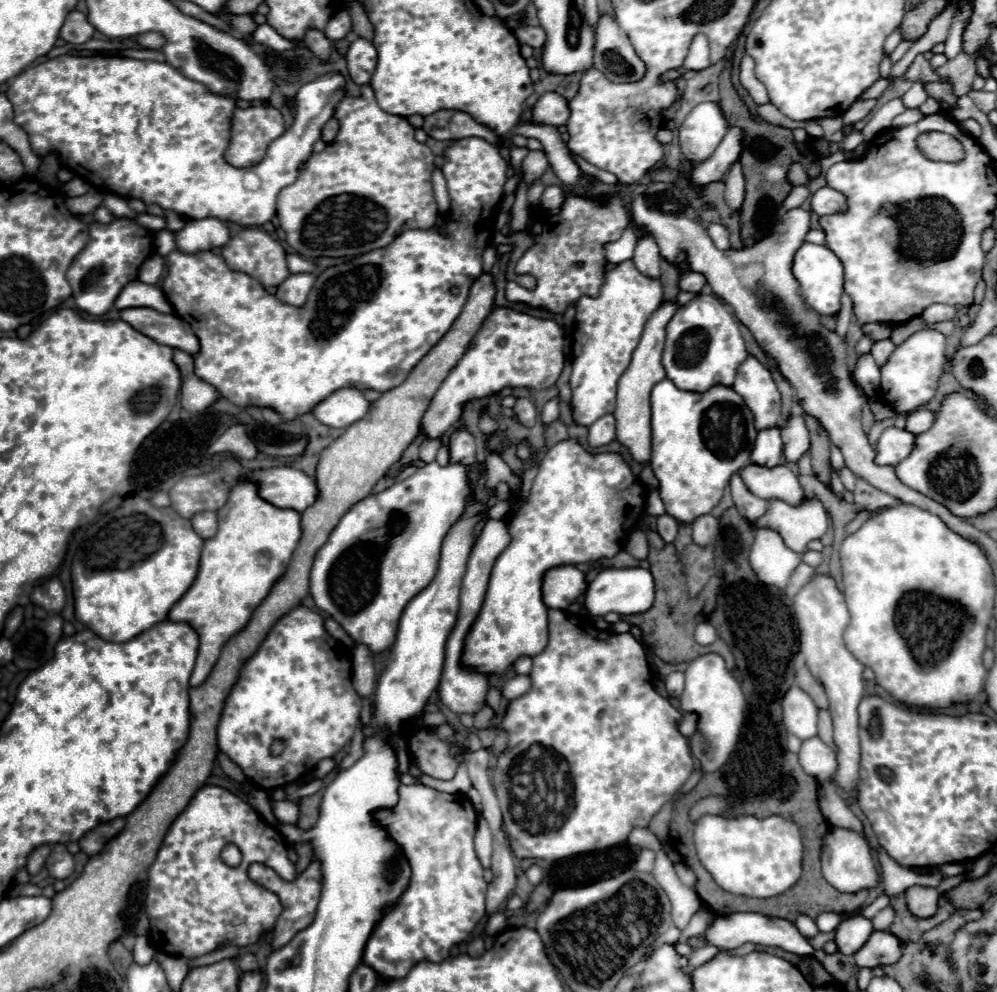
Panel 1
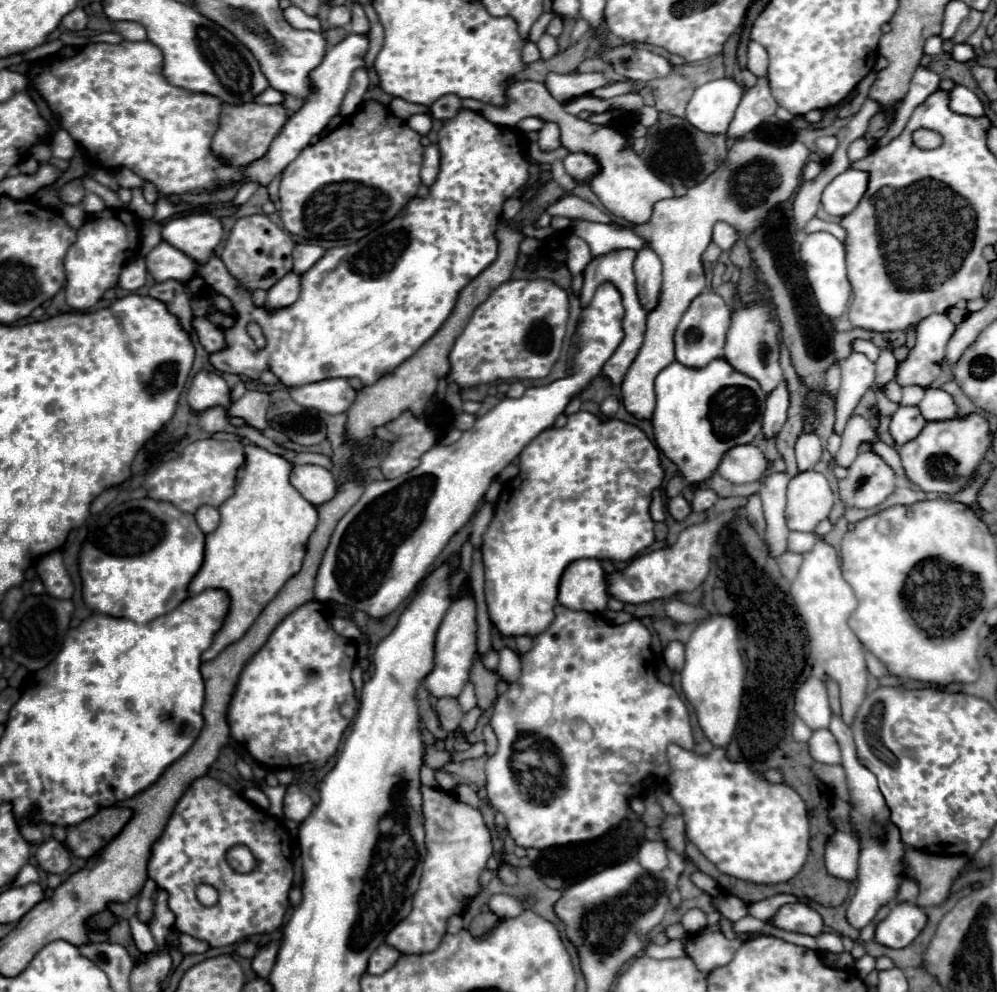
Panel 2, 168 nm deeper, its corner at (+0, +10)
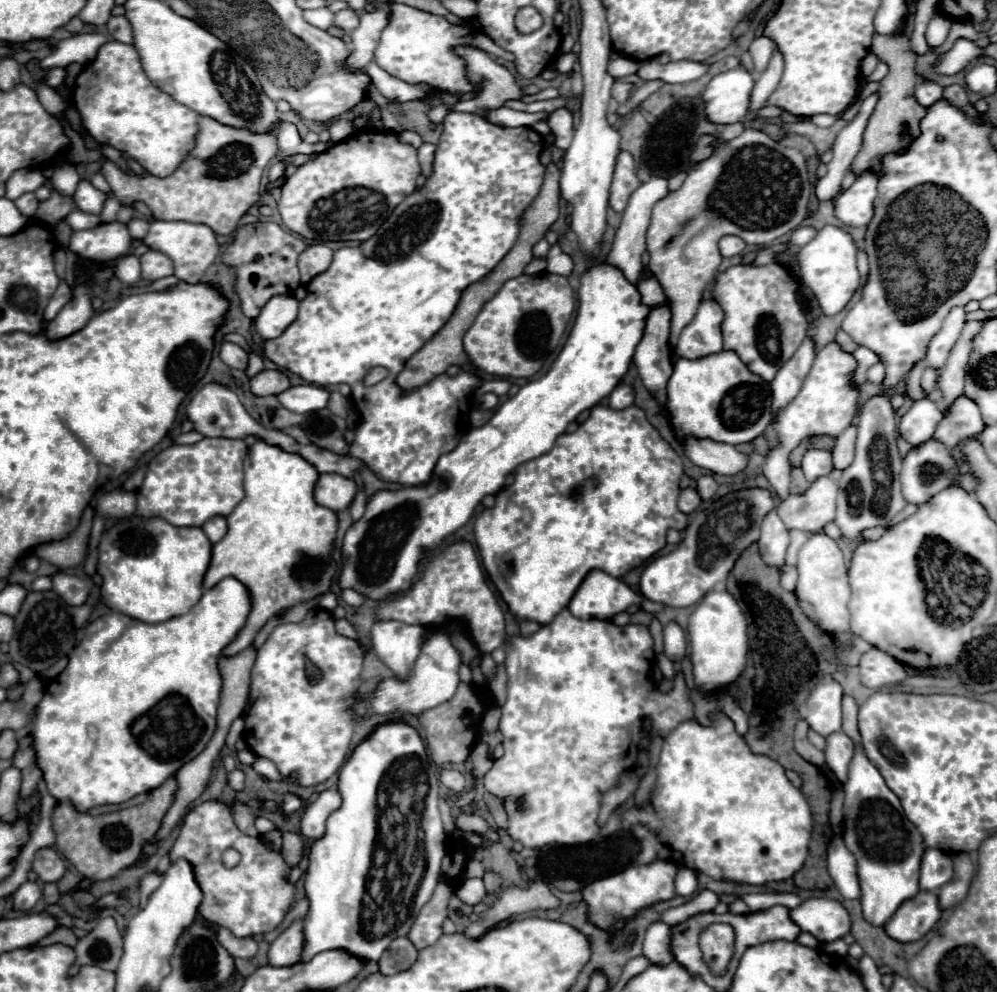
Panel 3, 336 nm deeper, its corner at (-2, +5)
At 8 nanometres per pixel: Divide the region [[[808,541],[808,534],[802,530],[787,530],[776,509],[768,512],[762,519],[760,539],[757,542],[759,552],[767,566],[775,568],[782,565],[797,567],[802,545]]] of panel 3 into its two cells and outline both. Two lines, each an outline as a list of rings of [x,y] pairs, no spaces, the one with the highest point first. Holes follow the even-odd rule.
[[[776,509],[768,512],[762,519],[760,539],[757,542],[764,563],[779,569],[785,565],[789,542],[789,531],[778,517]]]
[[[789,530],[790,542],[785,556],[785,565],[797,567],[797,560],[800,549],[806,541],[808,541],[808,534],[802,530]]]

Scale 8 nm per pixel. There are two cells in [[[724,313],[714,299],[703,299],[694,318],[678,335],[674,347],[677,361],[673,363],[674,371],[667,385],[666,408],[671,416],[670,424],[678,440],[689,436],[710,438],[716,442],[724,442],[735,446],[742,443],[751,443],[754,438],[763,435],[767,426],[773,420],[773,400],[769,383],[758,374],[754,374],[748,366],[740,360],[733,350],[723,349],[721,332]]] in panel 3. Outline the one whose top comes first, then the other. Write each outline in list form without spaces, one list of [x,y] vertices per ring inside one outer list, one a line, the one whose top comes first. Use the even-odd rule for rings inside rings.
[[[703,299],[694,318],[678,335],[674,354],[680,358],[702,358],[723,349],[721,332],[724,313],[714,299]]]
[[[733,350],[689,360],[677,357],[667,385],[666,408],[678,440],[689,436],[710,438],[735,446],[763,435],[773,420],[769,383],[754,374]]]

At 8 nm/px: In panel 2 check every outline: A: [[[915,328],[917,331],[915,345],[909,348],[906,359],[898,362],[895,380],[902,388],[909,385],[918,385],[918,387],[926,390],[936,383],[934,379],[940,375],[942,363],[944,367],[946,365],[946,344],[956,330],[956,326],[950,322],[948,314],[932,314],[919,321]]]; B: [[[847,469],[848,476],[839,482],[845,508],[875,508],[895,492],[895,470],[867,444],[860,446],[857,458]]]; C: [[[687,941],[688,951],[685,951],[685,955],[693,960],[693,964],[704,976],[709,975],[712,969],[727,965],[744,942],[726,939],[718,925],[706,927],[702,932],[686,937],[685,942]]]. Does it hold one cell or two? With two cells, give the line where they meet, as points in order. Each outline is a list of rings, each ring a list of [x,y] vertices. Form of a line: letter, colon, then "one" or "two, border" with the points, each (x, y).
A: one
B: one
C: one

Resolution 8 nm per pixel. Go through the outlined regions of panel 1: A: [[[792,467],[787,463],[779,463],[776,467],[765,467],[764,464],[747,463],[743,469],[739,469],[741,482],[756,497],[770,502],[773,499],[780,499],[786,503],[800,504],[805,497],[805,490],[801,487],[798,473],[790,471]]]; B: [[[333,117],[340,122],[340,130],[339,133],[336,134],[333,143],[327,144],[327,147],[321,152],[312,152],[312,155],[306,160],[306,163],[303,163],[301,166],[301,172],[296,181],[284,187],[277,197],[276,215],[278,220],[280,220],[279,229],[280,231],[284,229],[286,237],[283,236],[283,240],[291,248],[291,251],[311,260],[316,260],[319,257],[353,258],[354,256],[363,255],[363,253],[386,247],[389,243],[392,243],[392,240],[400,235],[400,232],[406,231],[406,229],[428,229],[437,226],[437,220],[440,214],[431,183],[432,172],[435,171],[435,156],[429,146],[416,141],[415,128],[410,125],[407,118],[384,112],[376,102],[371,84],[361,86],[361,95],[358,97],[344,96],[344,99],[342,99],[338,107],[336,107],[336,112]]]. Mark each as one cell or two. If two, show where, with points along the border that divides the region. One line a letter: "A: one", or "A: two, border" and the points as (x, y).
A: one
B: one

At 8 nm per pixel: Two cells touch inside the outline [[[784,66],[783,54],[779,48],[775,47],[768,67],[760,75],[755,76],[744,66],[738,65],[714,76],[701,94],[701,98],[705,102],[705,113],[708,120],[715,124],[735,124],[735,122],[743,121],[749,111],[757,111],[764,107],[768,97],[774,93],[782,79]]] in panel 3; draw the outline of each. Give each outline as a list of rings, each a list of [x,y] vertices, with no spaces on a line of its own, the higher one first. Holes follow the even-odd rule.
[[[775,47],[766,70],[755,76],[749,111],[757,111],[765,106],[768,97],[774,93],[782,79],[784,66],[783,54],[779,48]]]
[[[738,65],[714,76],[703,90],[705,113],[715,124],[735,124],[749,112],[755,74]]]

